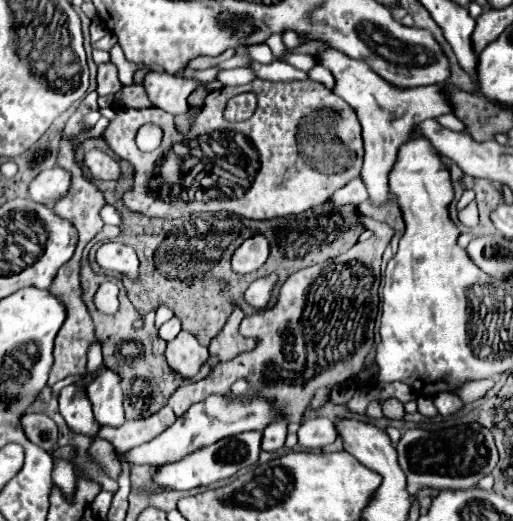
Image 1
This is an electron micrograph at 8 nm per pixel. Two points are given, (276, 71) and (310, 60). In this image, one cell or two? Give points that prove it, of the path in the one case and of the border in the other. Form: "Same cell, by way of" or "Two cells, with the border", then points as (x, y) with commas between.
Two cells, with the border (282, 59), (284, 62), (294, 65), (296, 68), (304, 70), (304, 72), (308, 72)

